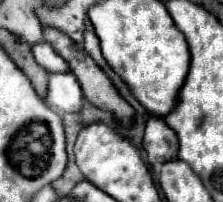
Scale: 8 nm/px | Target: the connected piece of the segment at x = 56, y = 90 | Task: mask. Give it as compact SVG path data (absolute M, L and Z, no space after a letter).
M51 72L45 102L59 112L77 112L83 104L83 92L73 72Z

